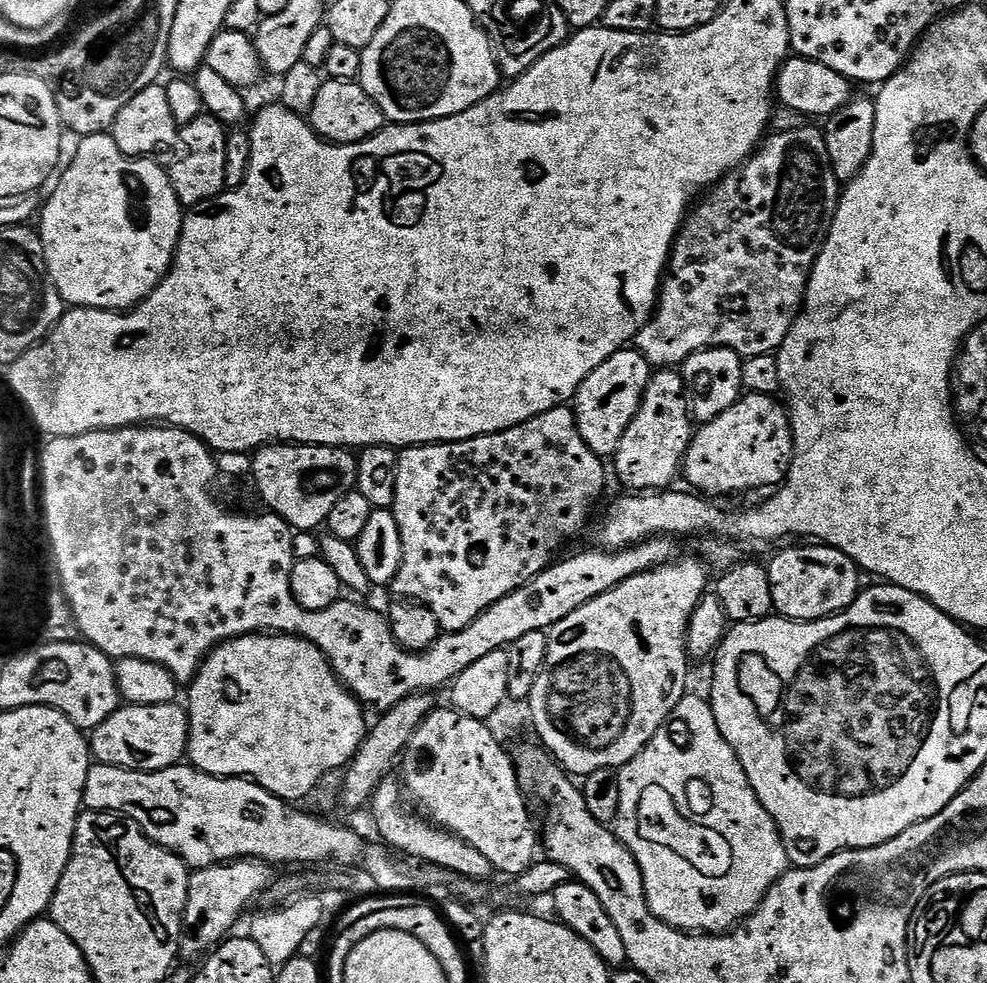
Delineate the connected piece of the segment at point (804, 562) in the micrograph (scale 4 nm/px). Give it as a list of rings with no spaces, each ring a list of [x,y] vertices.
[[[812,546],[816,548],[788,548],[780,552],[772,561],[767,561],[766,567],[770,574],[770,594],[773,609],[786,620],[821,620],[827,616],[837,616],[845,612],[862,591],[860,584],[861,569],[846,554],[837,548],[827,546]]]

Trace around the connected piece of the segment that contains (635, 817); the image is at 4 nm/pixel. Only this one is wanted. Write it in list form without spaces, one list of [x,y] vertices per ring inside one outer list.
[[[684,695],[678,706],[674,706],[674,710],[669,714],[668,721],[656,731],[654,738],[650,738],[648,745],[629,764],[619,769],[619,773],[622,802],[618,804],[614,825],[616,837],[627,846],[630,854],[634,854],[642,870],[642,882],[646,886],[646,902],[650,910],[659,920],[666,922],[672,928],[693,934],[723,934],[745,920],[761,904],[764,895],[783,878],[785,872],[789,871],[790,861],[786,854],[786,846],[782,842],[774,818],[770,818],[762,802],[758,802],[758,794],[754,794],[754,786],[750,786],[750,778],[746,778],[746,770],[742,770],[742,762],[738,762],[738,754],[734,754],[730,742],[722,738],[722,730],[718,730],[712,705],[705,697],[703,700],[700,696]]]

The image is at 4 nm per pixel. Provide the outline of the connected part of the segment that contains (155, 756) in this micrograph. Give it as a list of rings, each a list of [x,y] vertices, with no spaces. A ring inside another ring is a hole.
[[[179,703],[166,706],[121,706],[102,726],[91,729],[90,756],[95,763],[135,772],[175,768],[188,751],[188,713]]]

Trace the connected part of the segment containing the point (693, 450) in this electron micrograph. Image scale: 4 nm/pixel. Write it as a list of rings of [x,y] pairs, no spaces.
[[[744,394],[734,406],[730,406],[730,410],[695,429],[692,445],[684,455],[682,476],[693,484],[691,487],[697,493],[708,498],[720,498],[716,496],[732,496],[735,492],[748,492],[751,488],[775,489],[788,479],[788,468],[791,465],[792,422],[787,407],[779,399],[770,396]]]

